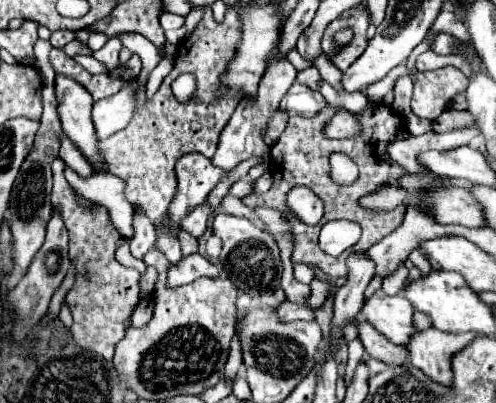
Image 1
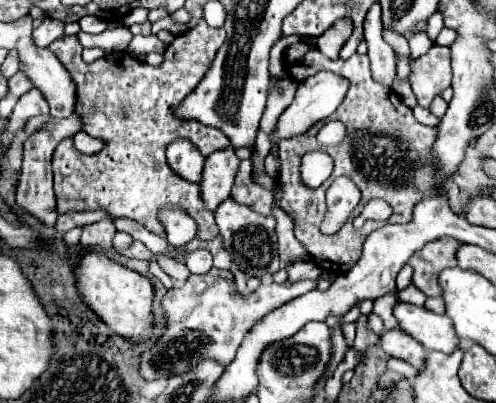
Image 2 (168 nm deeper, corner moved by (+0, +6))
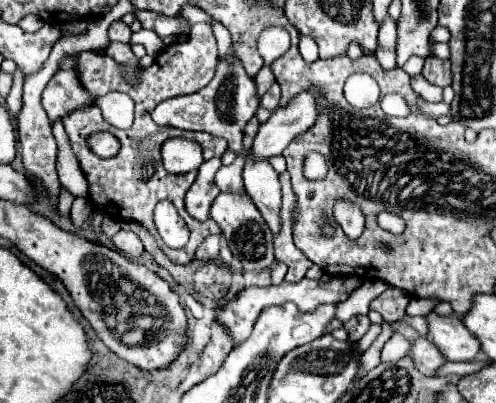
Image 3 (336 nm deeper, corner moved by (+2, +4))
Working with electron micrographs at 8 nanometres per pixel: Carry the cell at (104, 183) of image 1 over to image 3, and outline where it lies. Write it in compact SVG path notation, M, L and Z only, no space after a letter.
M220 235L206 237L204 243L196 249L196 259L198 261L214 261L218 255L218 245L220 245Z

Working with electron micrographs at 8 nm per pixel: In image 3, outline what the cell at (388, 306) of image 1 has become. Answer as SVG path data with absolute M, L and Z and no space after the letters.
M428 313L424 319L428 323L426 337L448 361L472 361L480 351L480 343L468 335L468 329L458 317L440 317L436 313Z

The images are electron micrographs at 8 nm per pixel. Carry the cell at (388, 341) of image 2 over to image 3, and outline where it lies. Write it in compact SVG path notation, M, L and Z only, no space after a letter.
M418 337L416 341L412 341L410 353L408 357L412 357L412 361L416 363L416 369L424 375L434 375L434 371L446 361L440 351L426 339L426 337Z

